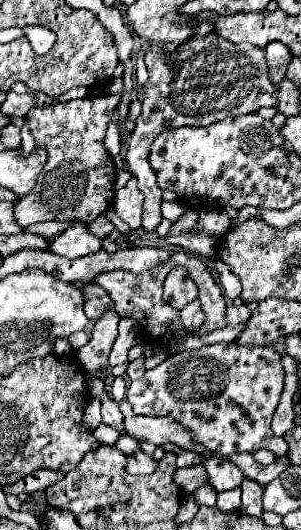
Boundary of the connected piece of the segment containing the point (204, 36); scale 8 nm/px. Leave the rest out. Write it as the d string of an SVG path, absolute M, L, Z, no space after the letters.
M211 22L200 24L198 34L186 44L178 46L174 52L164 52L164 43L151 47L144 56L149 78L142 86L142 112L136 118L136 128L128 142L126 162L128 170L136 176L138 188L144 194L144 214L142 228L144 232L156 230L160 224L160 204L162 190L156 184L154 170L148 162L148 152L154 136L168 128L176 126L210 126L226 116L242 116L256 112L264 106L278 104L278 86L268 78L268 64L264 58L264 50L258 46L232 44L222 40L214 32Z

